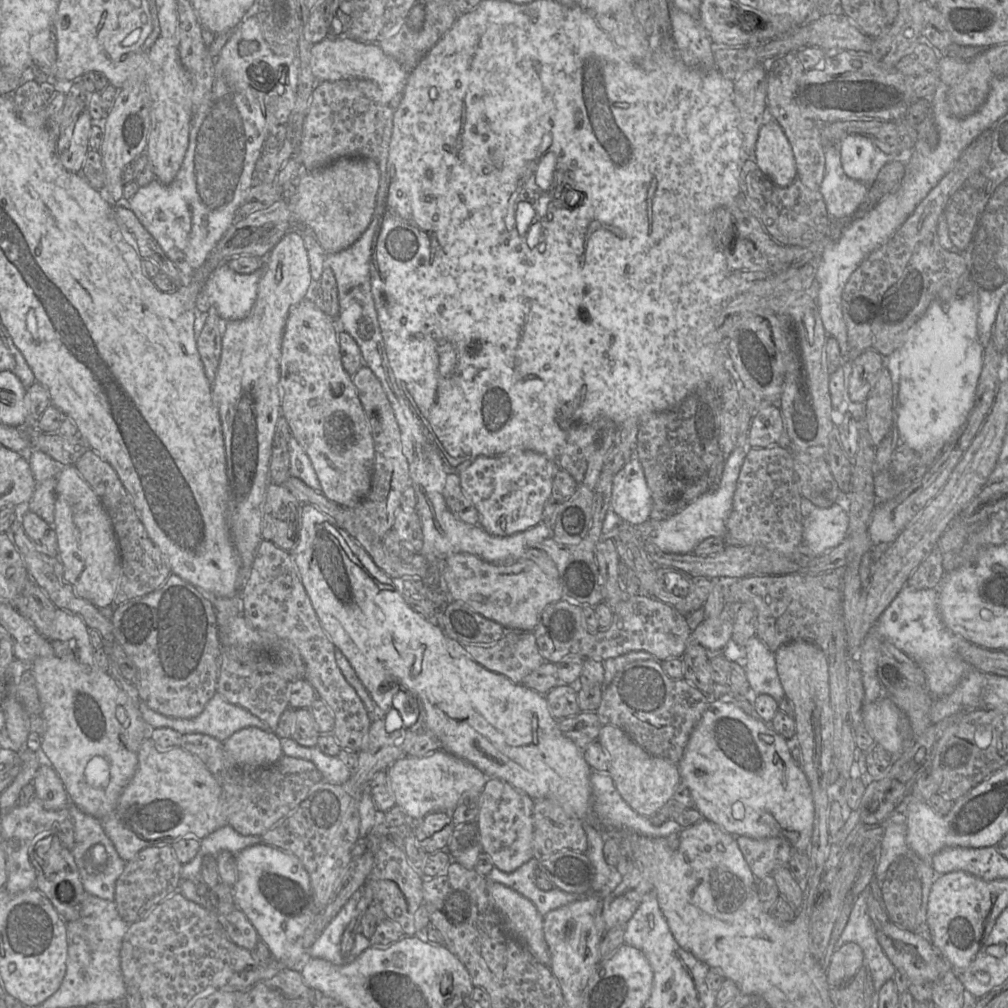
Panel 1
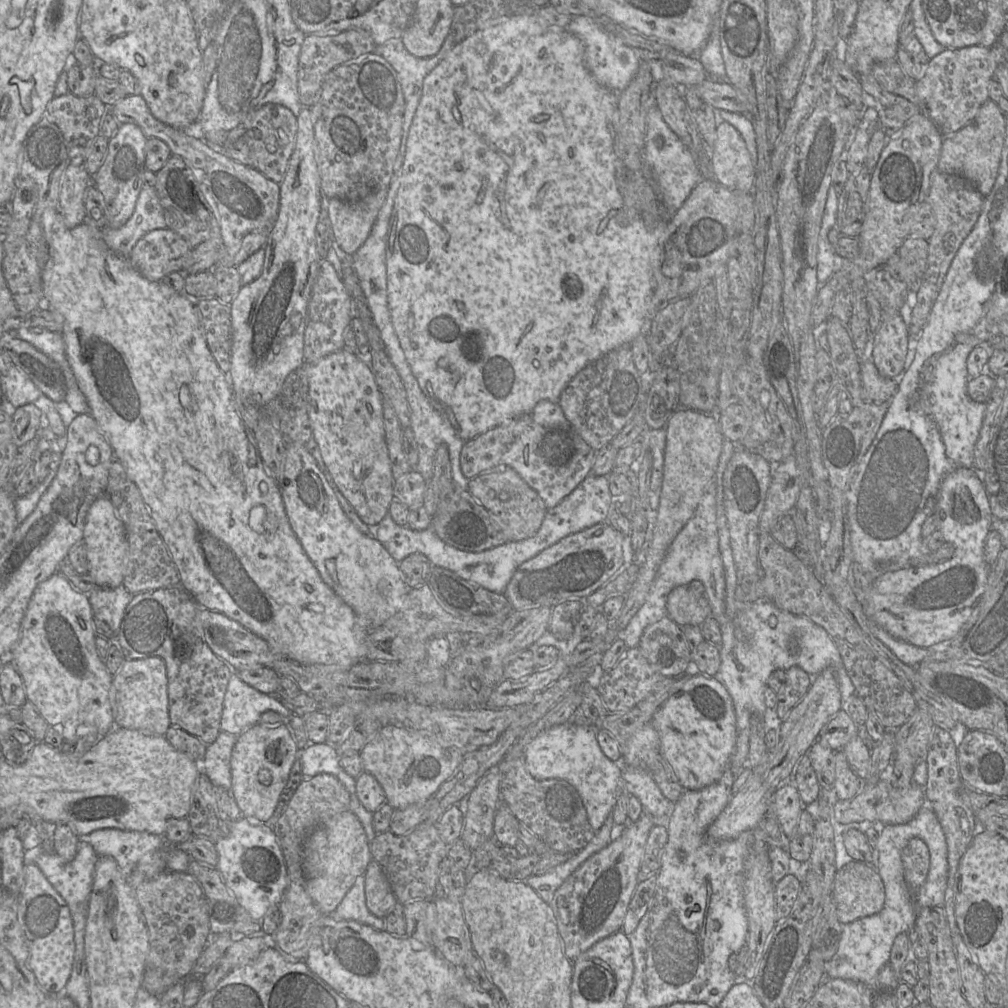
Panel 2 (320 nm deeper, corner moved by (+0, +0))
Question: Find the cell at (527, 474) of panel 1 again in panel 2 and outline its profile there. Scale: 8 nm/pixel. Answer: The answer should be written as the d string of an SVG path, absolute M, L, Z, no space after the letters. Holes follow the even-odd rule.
M541 400L529 413L466 441L461 450L460 464L464 476L469 480L499 466L509 466L538 493L545 507L550 509L559 504L591 473L595 453L596 451L575 432L566 419L559 401Z

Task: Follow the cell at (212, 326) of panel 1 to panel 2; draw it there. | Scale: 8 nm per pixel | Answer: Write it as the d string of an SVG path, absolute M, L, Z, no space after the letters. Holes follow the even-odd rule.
M140 94L127 95L113 106L107 106L119 124L136 124L145 137L158 138L192 170L198 185L212 207L220 227L220 239L228 254L236 254L243 238L256 230L272 230L278 215L280 185L253 167L238 163L211 149L195 128L176 129L157 120Z

